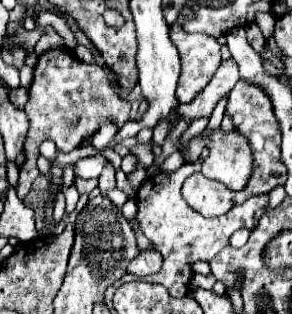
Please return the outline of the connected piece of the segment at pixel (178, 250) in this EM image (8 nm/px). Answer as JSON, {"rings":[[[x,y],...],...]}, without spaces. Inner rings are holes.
{"rings":[[[200,162],[180,166],[176,172],[160,172],[156,176],[150,176],[142,182],[142,186],[136,192],[136,204],[138,204],[138,220],[142,226],[144,236],[154,244],[154,248],[162,254],[164,264],[158,274],[145,276],[139,280],[150,283],[162,284],[168,290],[172,298],[184,298],[188,294],[188,286],[192,282],[192,264],[202,258],[214,258],[220,250],[224,250],[230,244],[230,236],[240,228],[252,228],[256,226],[254,214],[260,208],[268,206],[268,194],[264,196],[252,196],[252,200],[246,200],[244,204],[232,208],[224,216],[218,218],[204,218],[200,212],[190,208],[182,198],[182,184],[188,176],[196,174],[200,170]]]}

